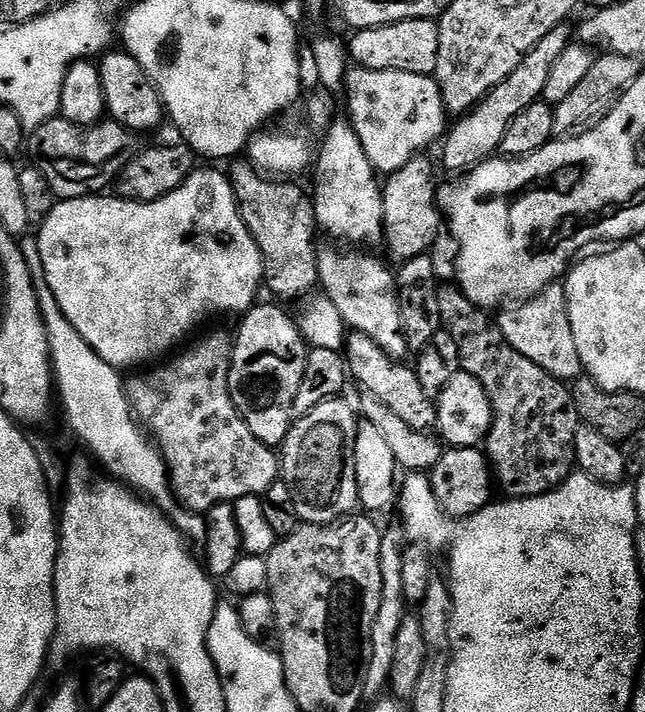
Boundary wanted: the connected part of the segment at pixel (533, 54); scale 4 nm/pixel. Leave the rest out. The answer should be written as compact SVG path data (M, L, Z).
M563 23L554 30L550 30L550 34L546 34L546 38L542 38L542 42L534 46L534 50L525 54L518 70L514 70L514 74L510 74L506 82L494 86L494 90L486 93L483 100L471 112L459 117L447 129L442 140L446 171L456 172L452 174L463 174L477 168L482 161L493 159L499 153L502 138L506 138L506 130L510 122L514 122L514 118L518 118L518 114L522 114L526 106L530 106L535 100L543 97L546 90L546 78L550 75L554 62L560 57L562 50L568 48L573 39L573 29L571 32L568 27L567 23Z

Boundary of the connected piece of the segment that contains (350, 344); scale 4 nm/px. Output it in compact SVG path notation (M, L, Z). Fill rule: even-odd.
M352 332L346 340L346 372L364 387L363 391L369 396L378 398L406 426L410 426L416 432L427 432L436 428L436 401L426 390L422 390L422 382L418 382L415 367L397 362L374 338L370 338L361 332Z

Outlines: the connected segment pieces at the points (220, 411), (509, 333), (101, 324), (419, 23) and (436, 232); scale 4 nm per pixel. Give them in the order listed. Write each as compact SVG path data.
M208 336L198 341L193 348L186 349L181 356L175 356L164 362L169 364L161 363L129 375L132 377L127 377L126 391L132 415L160 449L177 501L181 505L185 504L183 507L189 513L203 514L216 504L235 502L247 496L260 496L278 479L278 456L273 449L258 442L254 434L250 434L250 426L246 426L228 394L232 340L224 336Z
M559 283L549 284L547 288L515 306L499 309L498 327L504 340L518 354L530 358L534 366L542 366L546 374L565 382L571 382L581 375L582 365L578 358L578 346L574 346L574 330L570 330L568 307L564 301L564 290Z
M201 167L199 170L193 171L192 175L186 178L186 182L182 186L178 186L178 190L174 190L170 194L166 194L157 200L145 200L141 202L138 200L117 198L115 195L113 195L114 197L108 196L109 194L83 196L77 200L60 200L56 203L56 205L54 205L54 207L52 207L50 214L44 219L44 223L39 225L38 231L35 233L36 241L38 242L38 250L42 254L42 266L46 270L46 282L50 286L50 290L54 290L54 298L58 298L58 306L62 306L62 314L66 314L66 322L70 322L70 326L74 326L74 330L78 330L78 334L82 334L82 338L86 338L86 342L94 349L94 351L96 351L98 358L102 358L109 366L114 369L125 370L124 368L132 368L128 370L136 370L141 366L151 365L153 362L159 361L161 358L167 357L169 353L173 351L171 348L174 347L175 344L187 334L187 332L194 331L196 324L202 323L203 320L207 318L207 316L216 316L219 314L219 312L238 312L238 314L244 314L257 303L258 297L256 297L256 295L259 294L260 288L262 292L262 285L264 284L264 259L258 250L258 246L254 242L254 238L250 234L250 230L246 230L246 222L242 222L240 211L236 205L236 195L232 189L232 181L227 175L225 175L225 173L223 176L222 173L215 172L215 170L212 169L215 167L204 167L208 168L202 169L203 167Z
M403 20L377 28L361 28L351 33L352 41L349 39L346 47L351 63L361 68L432 76L438 66L439 29L436 20Z
M427 155L413 156L397 172L391 173L383 181L384 189L384 239L383 247L388 247L387 259L393 265L399 266L415 257L431 253L436 239L440 236L440 224L442 228L442 209L438 203L438 179L436 180L436 168L427 160Z

